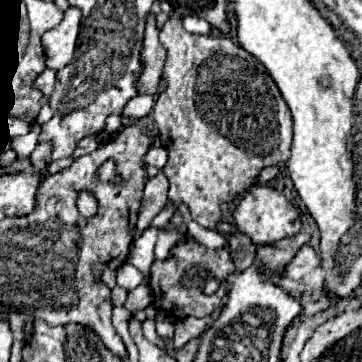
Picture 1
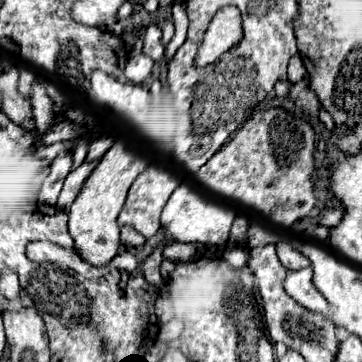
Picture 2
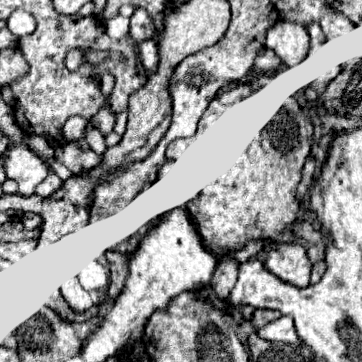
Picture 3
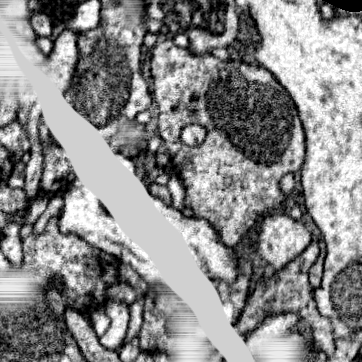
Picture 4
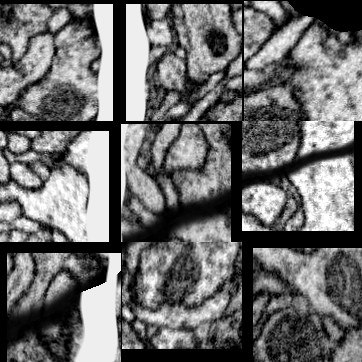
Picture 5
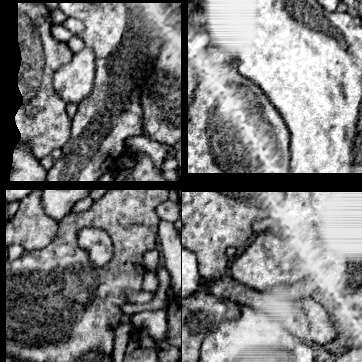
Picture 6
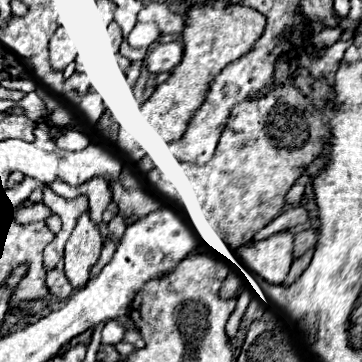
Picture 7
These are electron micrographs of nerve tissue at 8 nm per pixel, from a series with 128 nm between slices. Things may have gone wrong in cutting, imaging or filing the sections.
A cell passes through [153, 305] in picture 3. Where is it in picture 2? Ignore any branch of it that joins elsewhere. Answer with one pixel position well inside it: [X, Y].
[196, 211]

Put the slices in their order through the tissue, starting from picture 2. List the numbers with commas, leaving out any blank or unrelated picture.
2, 3, 7, 5, 4, 1, 6

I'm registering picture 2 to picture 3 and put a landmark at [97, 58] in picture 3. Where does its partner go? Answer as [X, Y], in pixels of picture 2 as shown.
[103, 87]

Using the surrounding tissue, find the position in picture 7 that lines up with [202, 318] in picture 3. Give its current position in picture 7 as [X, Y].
[198, 299]

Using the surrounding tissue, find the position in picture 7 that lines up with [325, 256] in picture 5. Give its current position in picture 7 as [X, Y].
[296, 296]

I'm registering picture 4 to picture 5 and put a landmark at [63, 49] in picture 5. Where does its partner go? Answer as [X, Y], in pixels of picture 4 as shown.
[100, 38]

